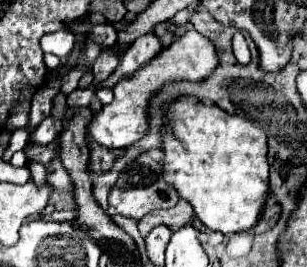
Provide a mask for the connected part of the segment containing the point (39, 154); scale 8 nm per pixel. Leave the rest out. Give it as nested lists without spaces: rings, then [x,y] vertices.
[[[53,140],[47,146],[29,146],[27,148],[27,160],[29,162],[41,162],[41,164],[49,166],[49,162],[55,156],[57,148],[59,148],[59,140]]]

